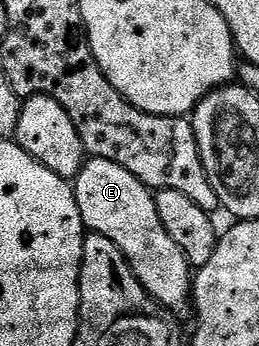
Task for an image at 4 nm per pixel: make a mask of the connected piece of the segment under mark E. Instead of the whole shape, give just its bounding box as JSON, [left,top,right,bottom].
[73,158,193,308]

